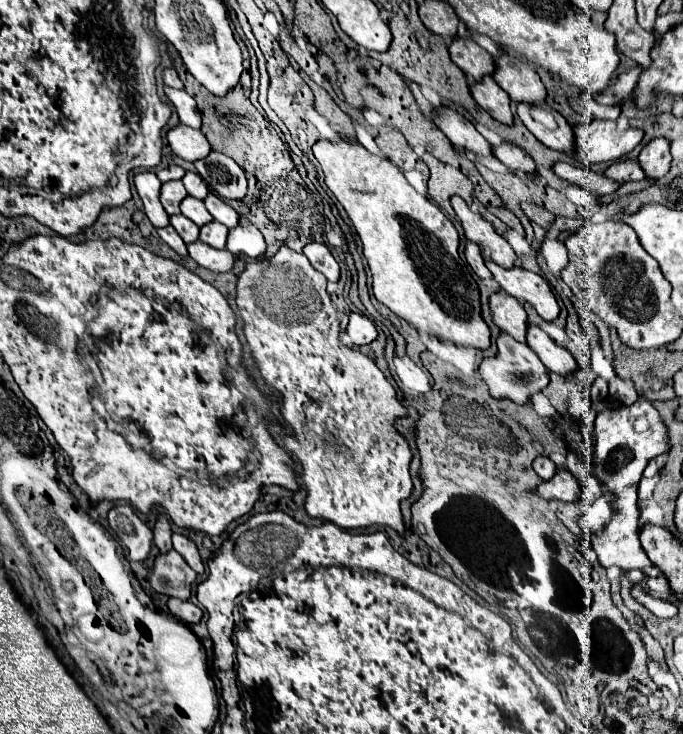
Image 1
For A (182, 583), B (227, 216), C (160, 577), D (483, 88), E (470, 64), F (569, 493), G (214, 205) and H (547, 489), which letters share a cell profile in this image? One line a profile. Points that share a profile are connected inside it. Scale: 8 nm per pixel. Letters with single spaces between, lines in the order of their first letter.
A C
B G
D
E
F H

